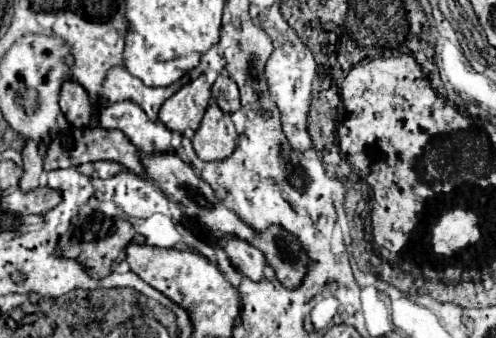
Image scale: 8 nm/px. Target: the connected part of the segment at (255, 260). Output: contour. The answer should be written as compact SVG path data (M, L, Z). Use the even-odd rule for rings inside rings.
M230 236L226 240L224 252L232 260L232 264L250 280L260 280L264 276L264 254L238 236Z

